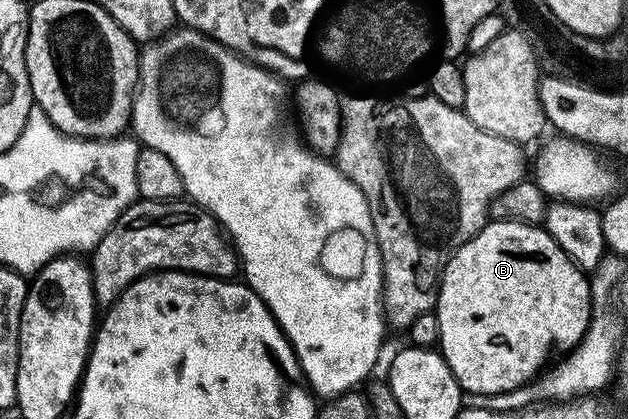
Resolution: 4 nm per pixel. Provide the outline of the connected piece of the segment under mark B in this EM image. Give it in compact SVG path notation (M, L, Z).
M512 219L489 221L470 241L466 241L452 256L444 267L444 274L440 276L440 295L436 299L434 314L440 330L438 350L450 365L461 388L470 394L500 395L521 387L529 382L547 364L551 351L569 352L583 337L591 322L591 289L589 276L581 271L568 254L554 242L551 235L543 226L530 223L516 223Z

